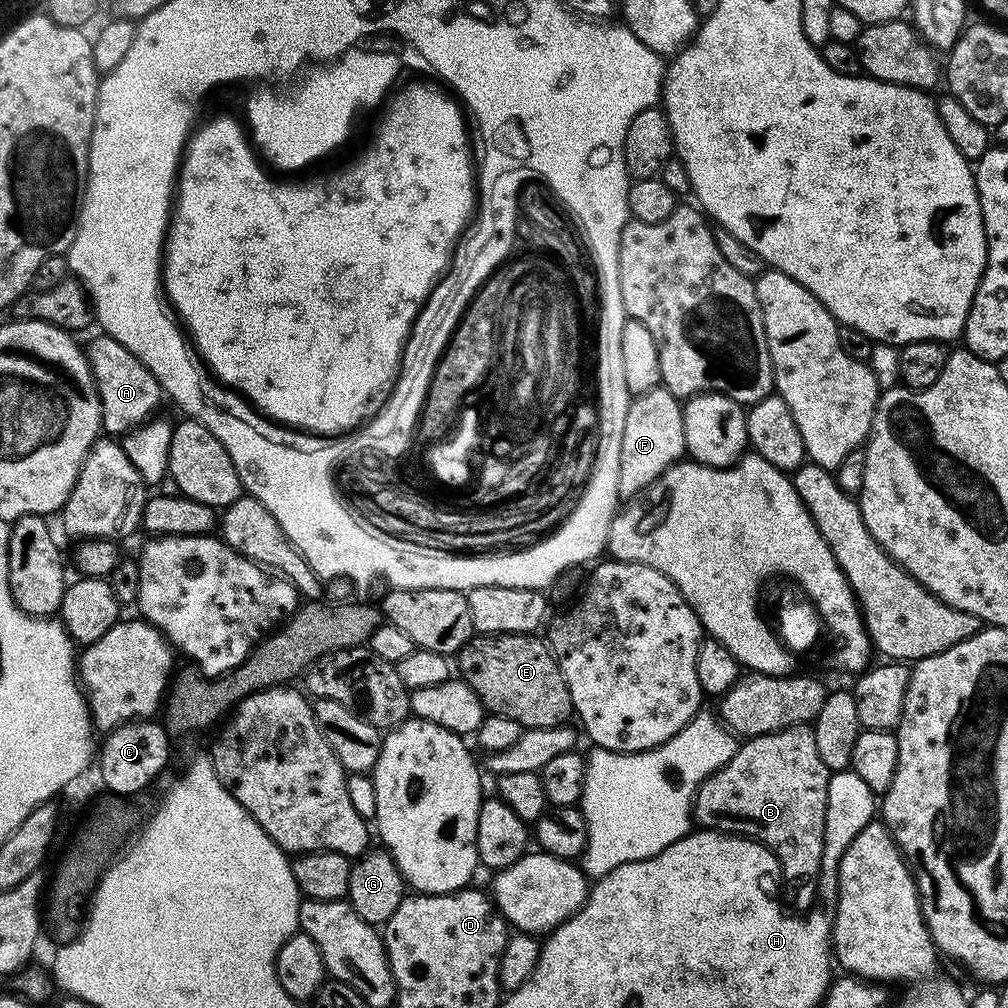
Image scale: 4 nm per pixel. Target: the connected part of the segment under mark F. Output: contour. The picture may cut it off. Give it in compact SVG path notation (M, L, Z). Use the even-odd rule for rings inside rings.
M657 386L633 395L630 410L626 410L626 427L622 433L622 466L618 470L621 493L636 494L647 489L671 464L685 455L683 417L681 397L670 394L666 387Z

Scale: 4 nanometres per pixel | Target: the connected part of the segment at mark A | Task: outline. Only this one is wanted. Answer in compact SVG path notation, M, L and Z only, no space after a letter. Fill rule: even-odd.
M107 334L99 335L86 344L86 351L88 365L92 368L96 389L100 395L100 427L109 437L123 438L140 424L153 419L155 412L152 411L159 406L160 400L162 401L160 384L154 374L150 374L150 370L146 370L146 366L142 366L142 362L138 362L138 358L134 358L134 354L126 350L126 346L122 346L122 342Z

